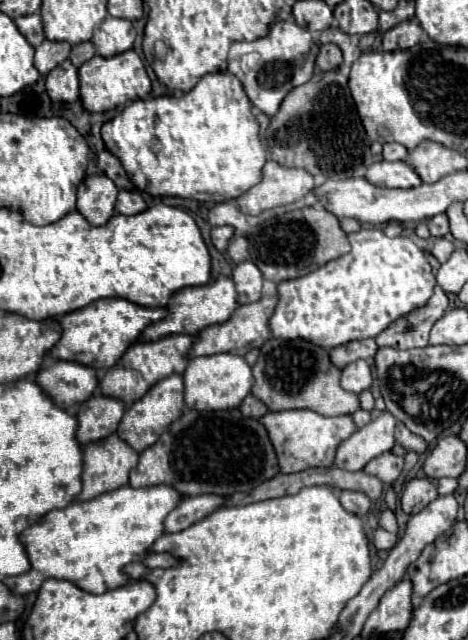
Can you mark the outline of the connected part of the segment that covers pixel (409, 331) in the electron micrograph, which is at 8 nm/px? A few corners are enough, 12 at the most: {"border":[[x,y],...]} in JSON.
{"border":[[441,287],[425,307],[377,335],[379,347],[413,349],[429,343],[449,299]]}

